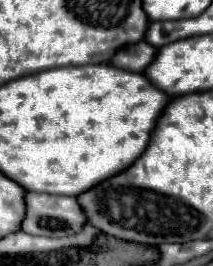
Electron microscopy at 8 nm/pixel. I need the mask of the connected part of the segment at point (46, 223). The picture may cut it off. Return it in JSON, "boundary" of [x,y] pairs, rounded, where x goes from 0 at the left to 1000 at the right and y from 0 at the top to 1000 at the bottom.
{"boundary":[[[122,726],[113,763],[122,786],[94,868],[141,883],[300,891],[357,876],[404,838],[404,816],[385,808],[357,741]]]}

